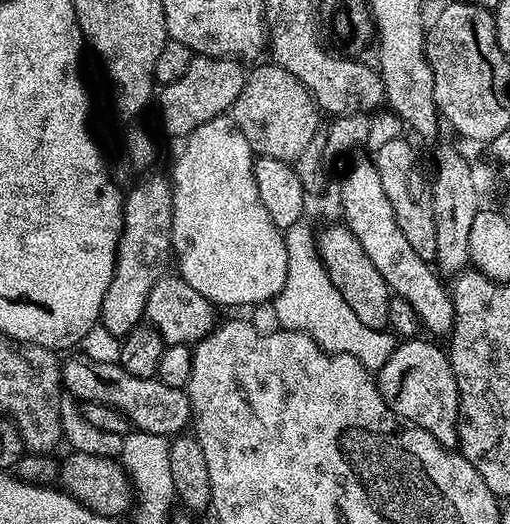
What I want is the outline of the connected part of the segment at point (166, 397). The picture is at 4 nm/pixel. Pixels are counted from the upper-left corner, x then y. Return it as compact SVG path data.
M72 358L67 363L65 361L62 383L65 391L77 401L106 403L126 415L127 421L137 431L146 431L150 435L171 437L181 433L193 417L190 398L185 390L169 387L157 376L132 376L112 360L96 363L88 358Z

